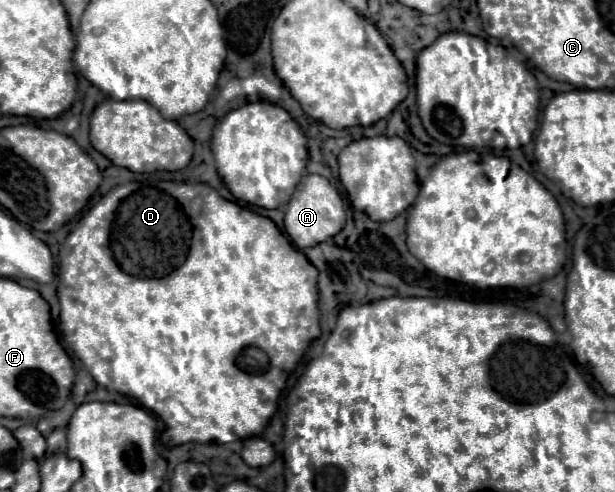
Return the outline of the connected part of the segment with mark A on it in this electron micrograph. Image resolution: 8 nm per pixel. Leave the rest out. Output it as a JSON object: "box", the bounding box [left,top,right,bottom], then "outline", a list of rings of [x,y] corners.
{"box":[285,175,345,249],"outline":[[[305,175],[297,185],[285,211],[285,231],[291,237],[291,241],[299,249],[313,247],[337,235],[343,227],[345,227],[345,209],[337,189],[333,189],[331,183],[321,175]]]}

